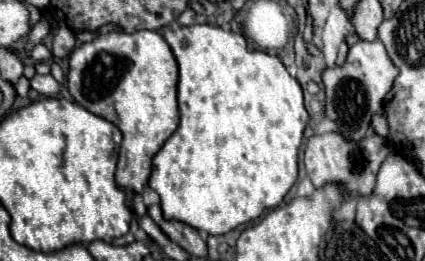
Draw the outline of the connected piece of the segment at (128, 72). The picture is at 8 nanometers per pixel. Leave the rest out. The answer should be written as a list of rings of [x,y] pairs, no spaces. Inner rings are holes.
[[[158,30],[136,34],[106,32],[70,54],[68,90],[88,112],[114,122],[124,140],[120,146],[116,182],[128,192],[142,192],[152,170],[152,158],[178,128],[178,62]]]

